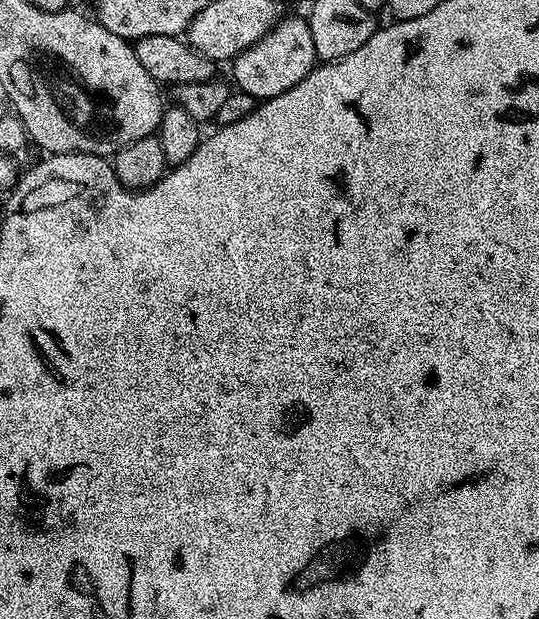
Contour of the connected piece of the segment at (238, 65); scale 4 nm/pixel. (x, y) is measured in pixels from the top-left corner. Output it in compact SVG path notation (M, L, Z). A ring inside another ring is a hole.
M286 16L271 32L263 35L259 43L247 47L231 62L233 75L237 79L236 88L240 92L258 99L268 99L283 95L299 79L303 79L315 67L318 60L315 43L311 39L311 27L304 16Z

